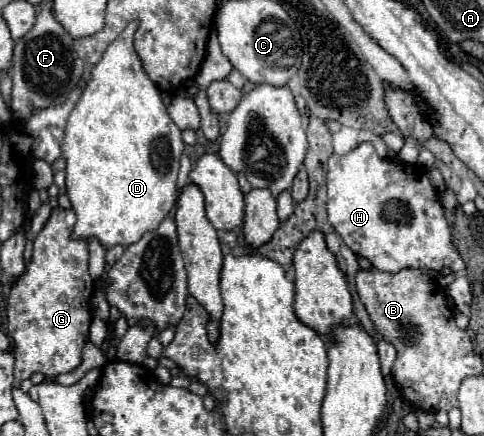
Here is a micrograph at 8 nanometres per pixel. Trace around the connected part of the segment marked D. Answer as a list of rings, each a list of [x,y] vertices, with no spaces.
[[[131,21],[123,33],[107,47],[101,61],[91,69],[91,79],[87,81],[81,99],[69,115],[61,143],[61,151],[67,161],[67,197],[71,199],[73,211],[77,215],[73,237],[97,237],[105,249],[113,245],[127,247],[139,241],[145,233],[155,231],[161,219],[169,215],[175,203],[179,159],[185,149],[181,129],[171,121],[161,91],[145,73],[133,47],[133,35],[137,27],[139,21]]]

